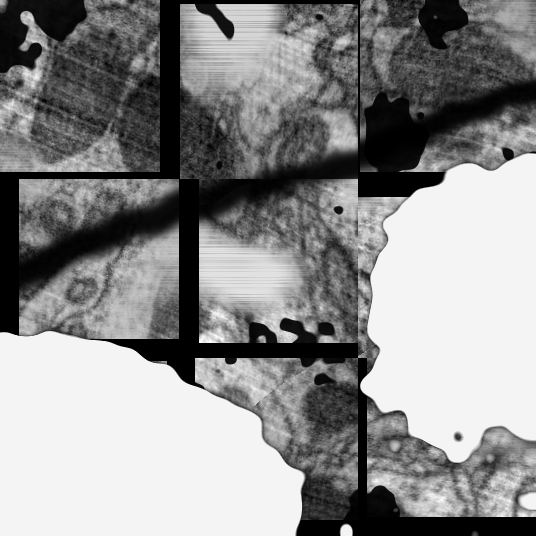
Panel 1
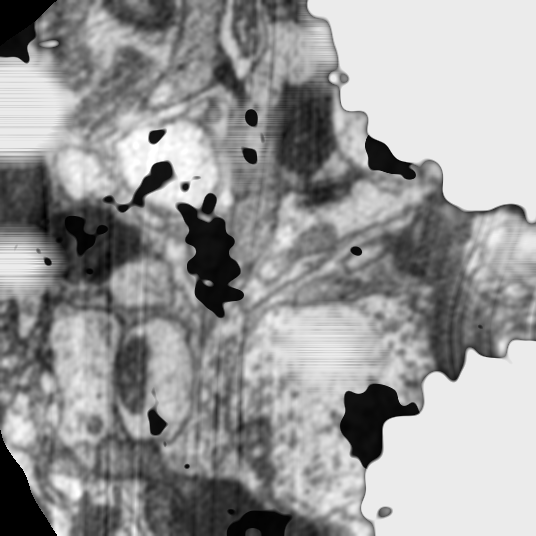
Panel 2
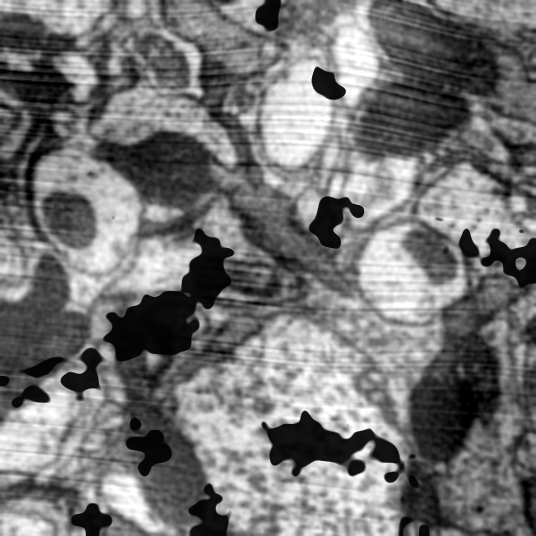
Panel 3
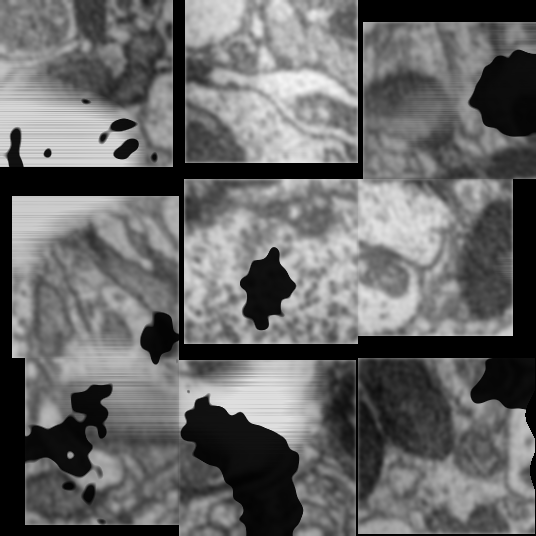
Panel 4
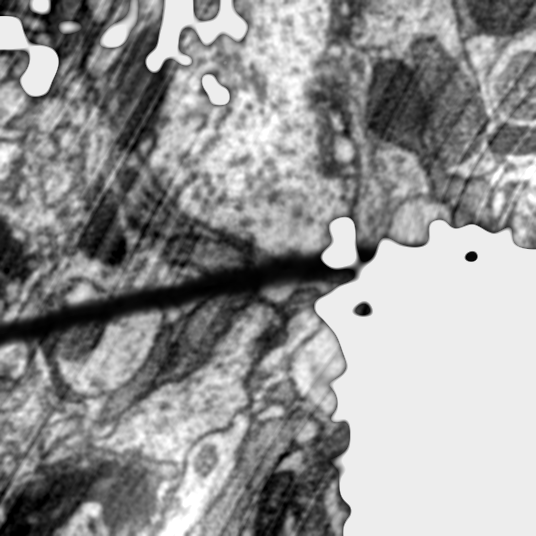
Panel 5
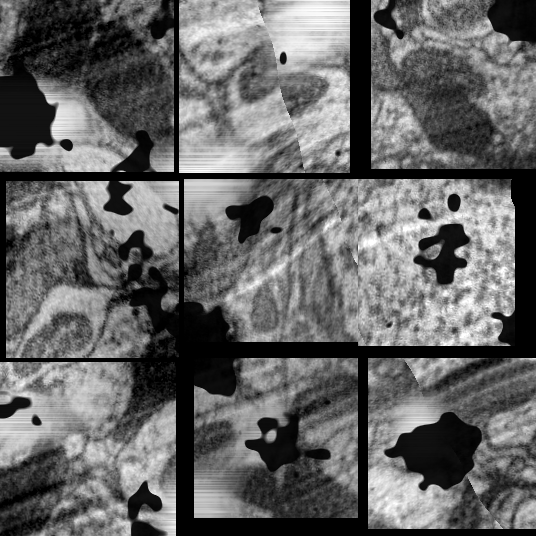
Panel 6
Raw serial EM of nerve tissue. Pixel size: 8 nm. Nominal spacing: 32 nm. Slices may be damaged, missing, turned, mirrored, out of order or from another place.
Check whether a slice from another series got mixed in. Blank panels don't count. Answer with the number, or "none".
none

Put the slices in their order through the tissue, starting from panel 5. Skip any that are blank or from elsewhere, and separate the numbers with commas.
5, 1, 4, 6, 2, 3

